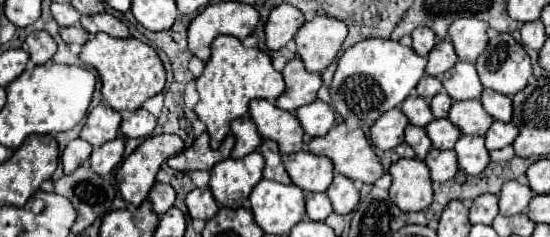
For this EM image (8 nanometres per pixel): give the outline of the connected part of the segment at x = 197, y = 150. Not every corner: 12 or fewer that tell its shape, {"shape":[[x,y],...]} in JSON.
{"shape":[[199,135],[191,147],[173,155],[175,171],[209,171],[227,159],[235,137],[227,135],[219,149],[209,147],[209,135]]}

